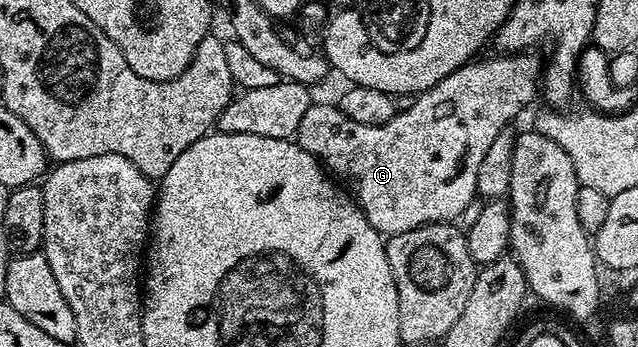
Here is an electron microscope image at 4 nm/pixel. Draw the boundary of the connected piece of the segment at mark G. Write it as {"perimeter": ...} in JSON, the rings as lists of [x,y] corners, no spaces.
{"perimeter":[[[521,50],[515,54],[496,54],[493,60],[484,60],[481,64],[476,64],[477,62],[466,63],[458,70],[454,70],[454,74],[442,78],[442,82],[430,86],[430,90],[419,93],[409,103],[413,104],[405,112],[404,109],[397,111],[396,116],[390,118],[390,122],[386,122],[382,126],[365,126],[363,122],[353,122],[350,118],[346,118],[346,114],[342,114],[342,110],[335,103],[320,104],[320,102],[313,102],[306,110],[306,115],[302,118],[301,124],[298,125],[294,139],[302,150],[306,150],[314,159],[320,161],[321,165],[347,189],[352,199],[359,204],[366,214],[370,226],[374,226],[374,230],[378,230],[381,236],[385,238],[397,236],[406,230],[414,230],[423,224],[446,224],[459,221],[459,216],[471,206],[472,200],[477,199],[478,170],[482,166],[482,158],[486,155],[486,150],[490,150],[494,138],[498,138],[498,134],[505,132],[509,127],[508,123],[541,91],[542,73],[546,64],[542,56],[540,60],[538,53],[539,51],[536,50]]]}

